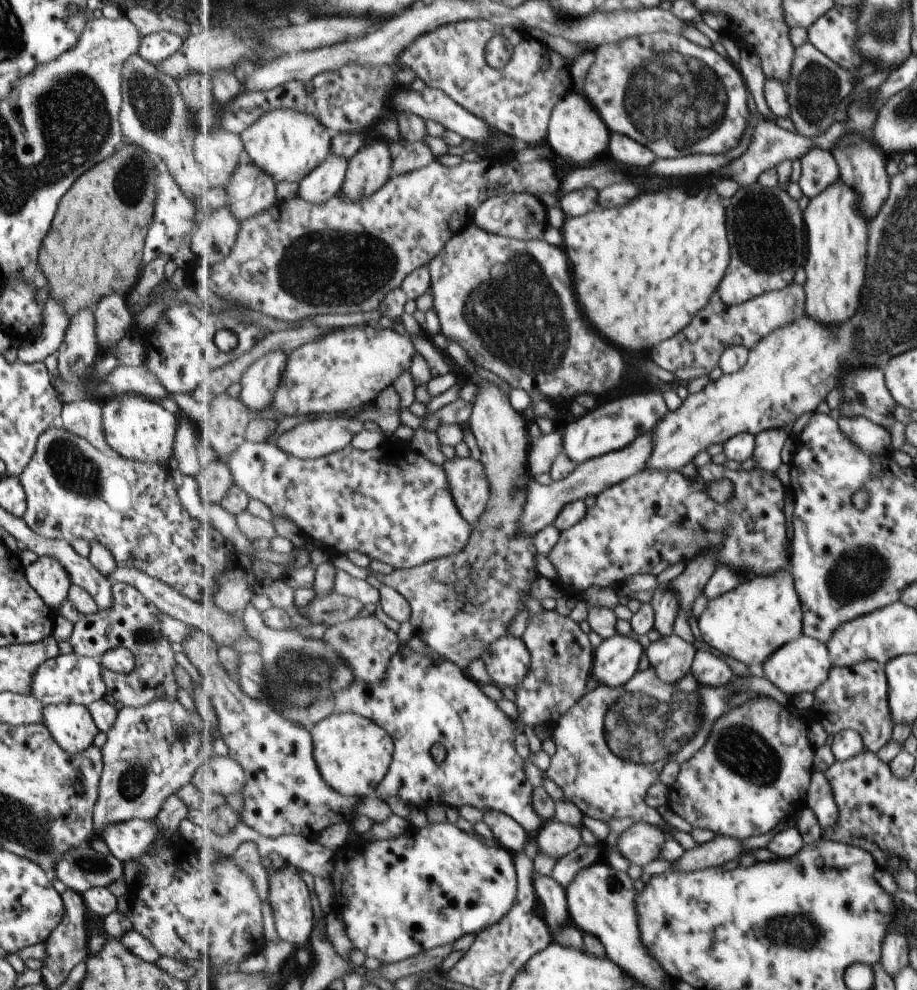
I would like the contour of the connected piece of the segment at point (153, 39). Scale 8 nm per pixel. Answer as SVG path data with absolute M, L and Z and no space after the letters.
M160 31L142 37L136 54L146 62L157 65L174 55L181 47L182 39L170 31Z

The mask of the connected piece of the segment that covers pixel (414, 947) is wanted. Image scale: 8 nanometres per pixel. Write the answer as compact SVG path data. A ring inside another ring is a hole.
M449 822L445 823L431 823L421 829L410 826L408 831L401 836L391 838L388 840L375 840L375 842L363 842L362 846L356 848L355 846L344 847L335 852L333 860L335 861L335 870L333 870L332 884L334 885L334 901L332 904L332 912L337 916L341 916L345 920L347 926L347 934L353 940L355 948L361 951L366 957L377 959L383 964L391 964L413 958L417 954L422 954L425 950L433 950L437 946L454 943L465 934L477 935L479 932L484 932L485 928L491 928L495 924L501 922L503 916L509 914L509 910L513 908L515 900L517 900L517 892L519 888L518 876L516 870L516 862L514 856L507 850L501 847L498 843L495 846L487 846L483 844L477 835L464 832L458 828L456 824Z

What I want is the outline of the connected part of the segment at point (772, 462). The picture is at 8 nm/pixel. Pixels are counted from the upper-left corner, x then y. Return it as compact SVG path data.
M785 430L764 431L755 435L755 460L756 468L763 468L767 472L777 472L777 468L782 464L781 452L785 448L785 442L792 436Z

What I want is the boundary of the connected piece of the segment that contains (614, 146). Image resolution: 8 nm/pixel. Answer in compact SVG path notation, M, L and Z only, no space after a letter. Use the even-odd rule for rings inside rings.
M611 133L606 157L623 166L638 170L648 170L649 166L655 162L655 158L658 158L651 148L617 133Z

